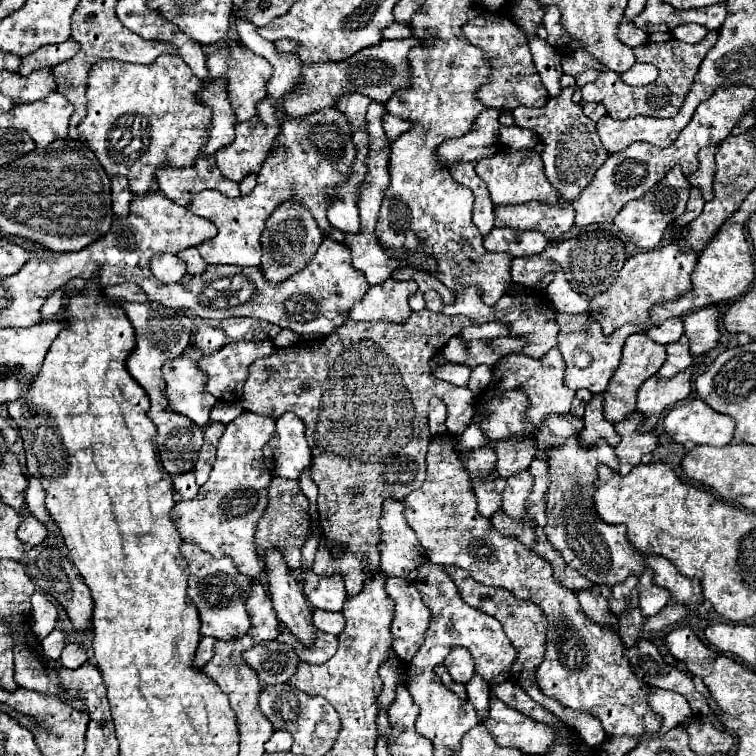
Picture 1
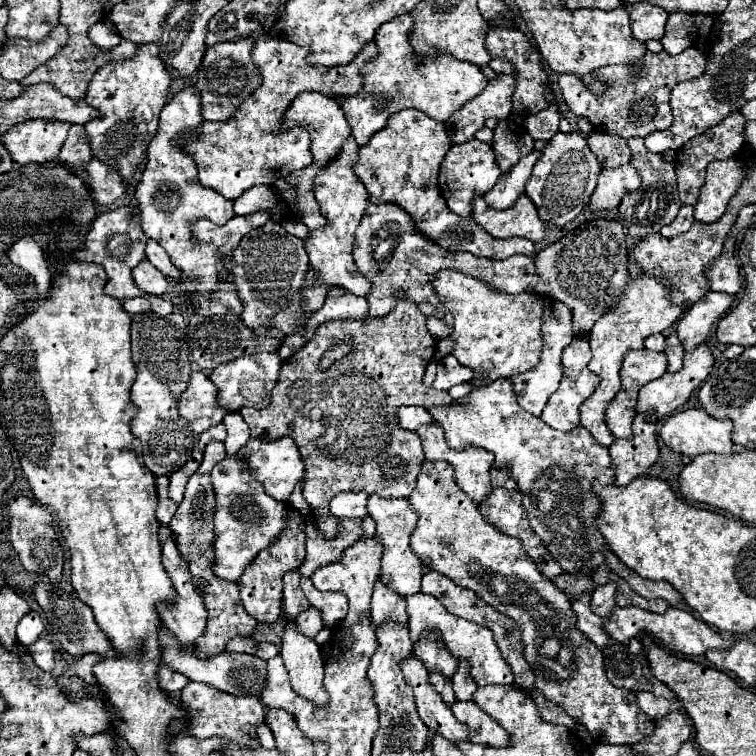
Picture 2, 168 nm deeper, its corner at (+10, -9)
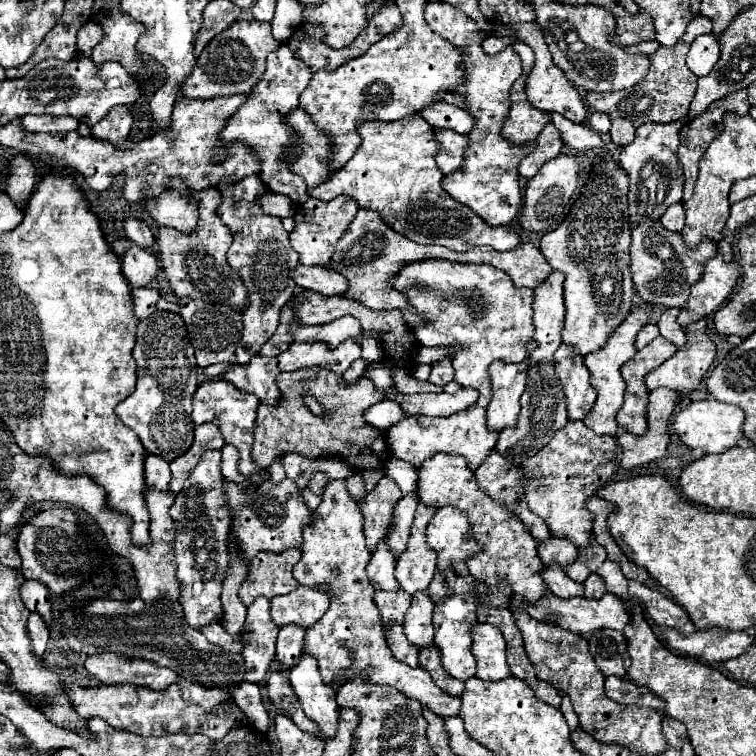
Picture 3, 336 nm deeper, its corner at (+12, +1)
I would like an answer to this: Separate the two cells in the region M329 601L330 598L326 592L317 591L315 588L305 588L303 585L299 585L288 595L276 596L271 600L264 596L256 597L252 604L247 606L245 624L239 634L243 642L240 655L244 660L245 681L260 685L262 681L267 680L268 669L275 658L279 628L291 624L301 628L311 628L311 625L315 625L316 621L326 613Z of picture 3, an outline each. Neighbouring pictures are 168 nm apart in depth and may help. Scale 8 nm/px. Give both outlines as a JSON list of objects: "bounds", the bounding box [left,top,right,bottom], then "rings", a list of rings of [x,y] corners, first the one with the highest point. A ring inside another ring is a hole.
[{"bounds":[270,585,329,628],"rings":[[[299,585],[288,595],[276,596],[270,600],[270,616],[278,628],[291,624],[311,628],[326,613],[329,601],[326,592]]]},{"bounds":[239,597,279,685],"rings":[[[256,597],[247,606],[244,627],[239,634],[243,642],[240,655],[244,660],[245,681],[260,685],[267,680],[270,664],[275,658],[279,628],[270,616],[270,600]]]}]

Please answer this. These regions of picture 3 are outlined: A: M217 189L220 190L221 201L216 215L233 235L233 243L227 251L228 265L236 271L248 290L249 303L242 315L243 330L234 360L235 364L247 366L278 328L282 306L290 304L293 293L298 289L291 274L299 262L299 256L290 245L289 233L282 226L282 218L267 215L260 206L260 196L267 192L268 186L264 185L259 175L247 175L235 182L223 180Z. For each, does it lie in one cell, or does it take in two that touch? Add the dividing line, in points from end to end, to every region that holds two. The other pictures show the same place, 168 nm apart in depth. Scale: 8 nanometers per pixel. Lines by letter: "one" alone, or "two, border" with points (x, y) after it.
A: one

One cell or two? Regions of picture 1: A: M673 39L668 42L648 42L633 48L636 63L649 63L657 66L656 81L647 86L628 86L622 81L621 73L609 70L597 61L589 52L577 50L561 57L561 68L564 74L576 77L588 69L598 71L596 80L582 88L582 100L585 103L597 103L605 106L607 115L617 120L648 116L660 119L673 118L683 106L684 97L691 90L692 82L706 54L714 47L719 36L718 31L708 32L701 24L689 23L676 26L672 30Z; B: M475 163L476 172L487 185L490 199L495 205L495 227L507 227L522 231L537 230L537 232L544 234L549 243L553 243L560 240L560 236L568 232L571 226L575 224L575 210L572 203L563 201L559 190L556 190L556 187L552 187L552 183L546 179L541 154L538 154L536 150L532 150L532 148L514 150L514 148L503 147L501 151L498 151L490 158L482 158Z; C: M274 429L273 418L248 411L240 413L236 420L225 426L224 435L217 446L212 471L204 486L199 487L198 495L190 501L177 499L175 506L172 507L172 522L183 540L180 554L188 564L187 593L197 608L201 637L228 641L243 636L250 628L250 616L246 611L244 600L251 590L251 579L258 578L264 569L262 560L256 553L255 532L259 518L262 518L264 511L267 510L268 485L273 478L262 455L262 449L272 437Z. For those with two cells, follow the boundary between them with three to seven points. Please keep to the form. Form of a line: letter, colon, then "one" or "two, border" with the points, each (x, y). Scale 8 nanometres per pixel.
A: two, border (707, 31), (705, 36), (696, 43), (686, 43), (675, 38), (673, 39)
B: two, border (563, 201), (548, 203), (532, 200), (524, 203), (495, 205)
C: two, border (183, 541), (190, 541), (214, 557), (227, 556), (233, 565), (250, 579)

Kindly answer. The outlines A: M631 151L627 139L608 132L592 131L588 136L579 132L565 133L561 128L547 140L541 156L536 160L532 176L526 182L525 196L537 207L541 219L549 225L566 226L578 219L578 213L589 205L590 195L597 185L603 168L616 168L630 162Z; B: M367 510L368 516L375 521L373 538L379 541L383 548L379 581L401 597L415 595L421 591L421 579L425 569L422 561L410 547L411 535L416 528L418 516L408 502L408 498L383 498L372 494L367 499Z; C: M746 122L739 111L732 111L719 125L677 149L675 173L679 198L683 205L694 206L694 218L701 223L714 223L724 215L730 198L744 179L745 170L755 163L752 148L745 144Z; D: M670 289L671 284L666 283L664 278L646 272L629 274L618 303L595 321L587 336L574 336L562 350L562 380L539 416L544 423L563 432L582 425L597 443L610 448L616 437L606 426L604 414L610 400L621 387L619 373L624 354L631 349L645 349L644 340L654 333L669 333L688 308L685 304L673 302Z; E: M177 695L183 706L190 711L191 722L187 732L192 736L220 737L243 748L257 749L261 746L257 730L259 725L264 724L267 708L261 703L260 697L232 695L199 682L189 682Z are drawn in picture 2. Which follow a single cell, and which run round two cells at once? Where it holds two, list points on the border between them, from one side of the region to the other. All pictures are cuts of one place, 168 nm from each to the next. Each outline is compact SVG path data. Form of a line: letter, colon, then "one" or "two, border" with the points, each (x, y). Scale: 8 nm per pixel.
A: two, border (586, 137), (589, 150), (602, 168)
B: one
C: two, border (745, 145), (732, 156), (713, 160), (707, 166), (705, 181), (699, 190), (695, 206)
D: two, border (587, 336), (591, 353), (588, 367), (598, 377), (599, 383), (578, 408), (579, 424)
E: one

